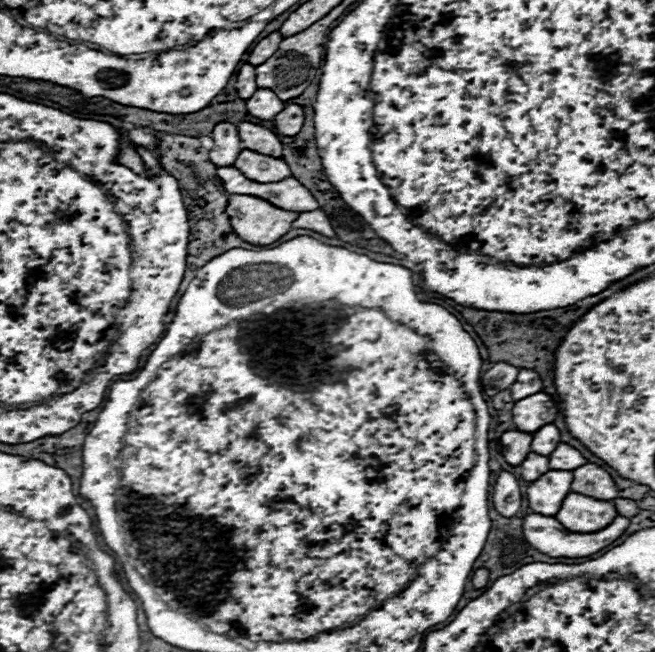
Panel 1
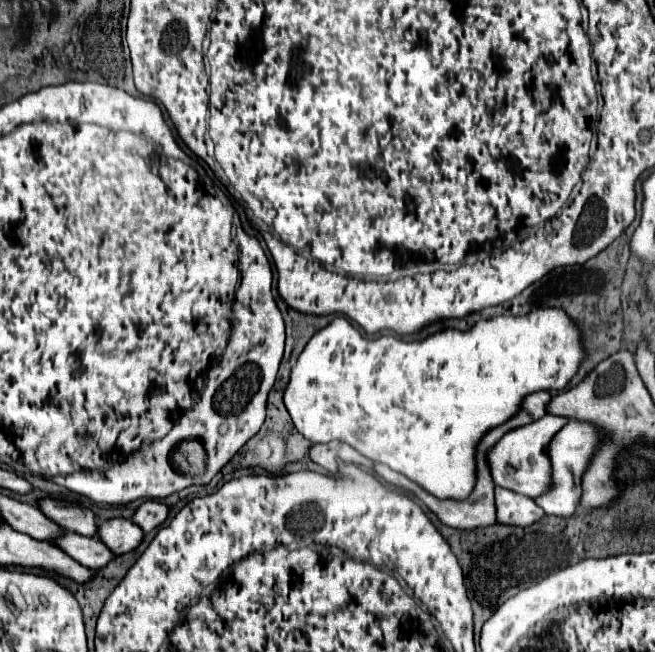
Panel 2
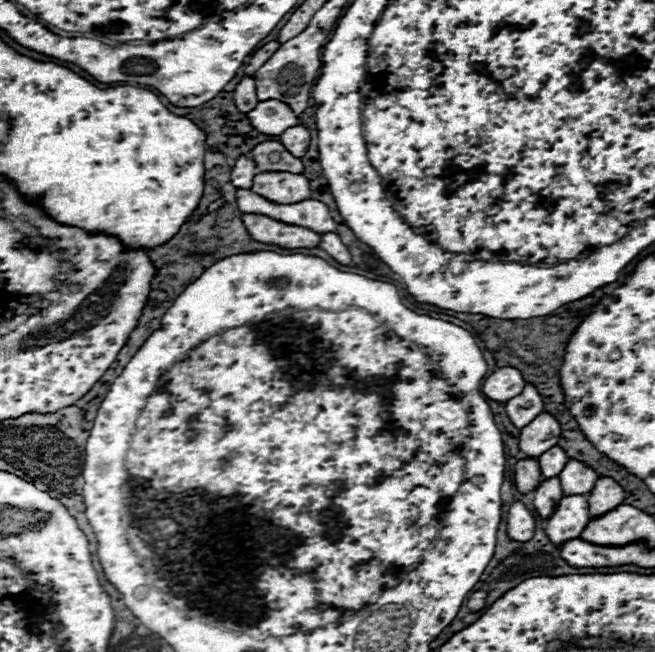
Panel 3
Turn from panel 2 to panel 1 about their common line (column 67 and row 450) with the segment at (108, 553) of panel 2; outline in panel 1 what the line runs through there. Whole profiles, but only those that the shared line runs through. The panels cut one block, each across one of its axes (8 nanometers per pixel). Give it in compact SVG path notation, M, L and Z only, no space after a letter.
M554 424L542 426L532 434L532 452L542 452L542 456L550 456L554 448L560 444L560 430Z

